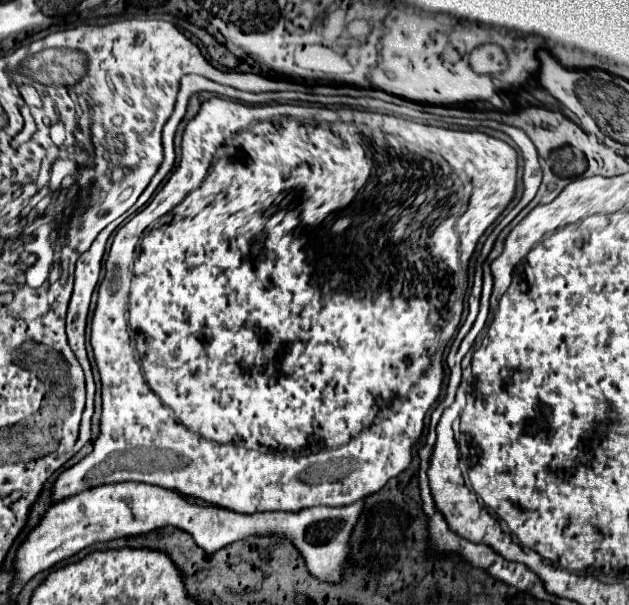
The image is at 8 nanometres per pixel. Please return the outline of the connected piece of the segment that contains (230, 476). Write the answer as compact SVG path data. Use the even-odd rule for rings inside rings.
M212 97L202 103L198 115L186 125L182 137L180 165L151 202L130 219L130 223L120 227L114 235L106 259L106 275L98 287L98 300L92 317L92 337L90 337L94 349L94 361L102 383L100 437L94 443L94 451L88 457L84 457L80 463L66 469L64 473L60 473L60 477L54 483L56 503L62 501L64 497L76 495L96 485L118 483L118 481L142 481L150 485L162 485L180 495L196 497L210 505L218 505L246 515L262 511L300 511L316 505L338 507L338 505L350 505L362 497L380 491L392 477L396 477L410 465L412 445L418 441L424 429L426 411L434 405L442 389L442 377L444 377L442 351L460 323L462 299L468 287L468 259L472 257L472 251L482 233L492 225L492 221L504 211L504 207L514 197L518 158L517 151L514 151L508 143L480 131L452 131L446 127L412 123L414 143L406 143L400 137L384 133L380 127L366 125L362 113L372 115L379 112L358 108L330 111L326 107L272 105L272 115L276 115L276 119L266 119L266 105L244 105L240 101L220 99L220 97ZM234 135L236 139L224 143L228 137ZM178 195L184 197L188 195L188 197L178 205L178 201L174 203ZM126 313L130 313L132 341L128 335ZM238 447L256 453L238 451ZM148 449L152 451L166 449L166 453L170 453L168 455L170 459L152 459L152 457L146 459ZM128 451L144 453L144 459L140 457L120 459L120 455ZM300 457L310 457L310 463L298 463Z

